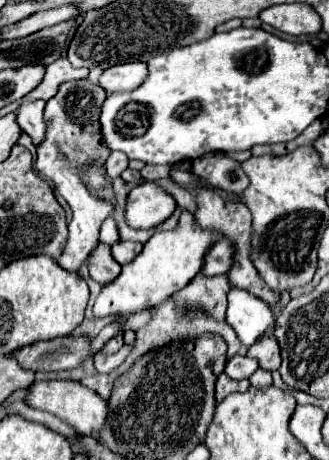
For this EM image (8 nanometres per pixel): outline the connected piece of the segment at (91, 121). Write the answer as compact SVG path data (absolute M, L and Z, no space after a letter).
M74 80L74 82L64 82L58 94L46 102L46 110L44 110L48 132L46 132L46 140L38 148L36 170L46 180L54 182L56 190L64 196L64 200L70 204L72 214L74 214L70 222L68 244L62 256L56 260L60 268L64 268L66 272L78 272L80 266L92 254L92 250L96 250L100 242L98 240L100 226L112 214L112 206L108 202L100 202L98 198L94 198L86 190L84 182L80 180L80 170L76 170L84 162L104 164L110 154L110 150L102 146L100 142L100 124L98 124L100 106L104 98L106 98L106 92L98 84L90 80Z

